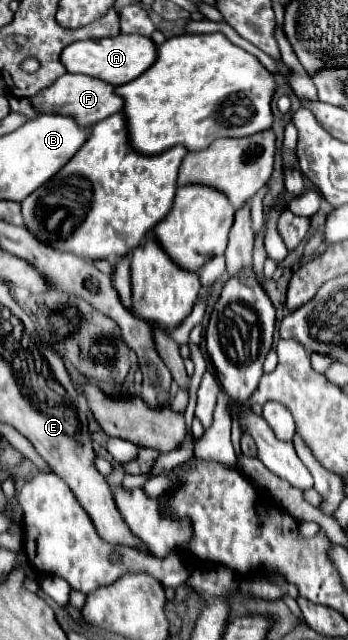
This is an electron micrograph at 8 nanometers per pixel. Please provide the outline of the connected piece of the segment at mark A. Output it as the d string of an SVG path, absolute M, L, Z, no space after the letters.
M126 35L96 39L96 41L76 41L62 51L62 63L68 73L82 73L112 85L124 85L140 77L156 61L156 43L144 35Z

